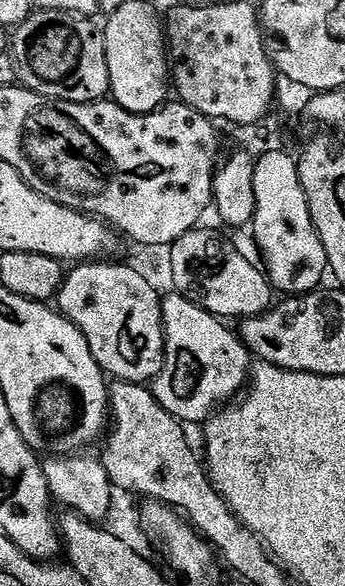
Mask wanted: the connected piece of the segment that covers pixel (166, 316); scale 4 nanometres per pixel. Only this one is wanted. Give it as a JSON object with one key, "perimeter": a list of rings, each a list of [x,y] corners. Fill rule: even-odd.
{"perimeter":[[[171,293],[163,299],[163,336],[167,339],[167,356],[161,373],[151,380],[149,388],[164,409],[183,425],[206,424],[216,409],[234,400],[248,386],[253,356],[238,334],[227,327],[230,326],[218,315],[209,314],[204,307],[198,307],[184,295]]]}

